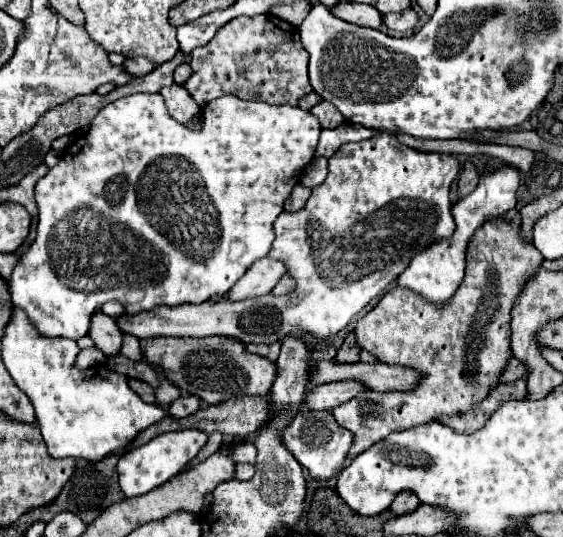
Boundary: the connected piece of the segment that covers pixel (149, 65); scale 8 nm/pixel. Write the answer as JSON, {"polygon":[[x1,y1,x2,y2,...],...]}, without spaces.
{"polygon":[[136,56,136,58,124,60,124,64,122,64,122,68,126,70,126,74,132,74,132,76,136,76,136,78,150,74,156,66,158,66,158,64,150,62,150,60,144,58,144,56]]}

